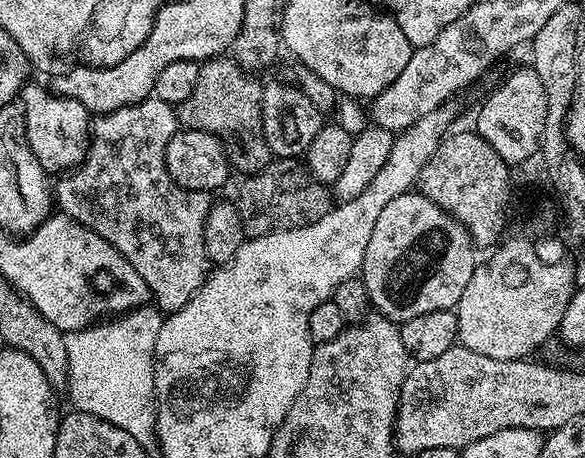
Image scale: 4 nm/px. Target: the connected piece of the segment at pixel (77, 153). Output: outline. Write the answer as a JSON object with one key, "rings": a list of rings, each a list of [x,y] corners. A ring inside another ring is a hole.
{"rings":[[[28,84],[21,91],[27,143],[29,148],[33,148],[33,156],[37,156],[43,170],[70,172],[82,164],[84,156],[87,155],[93,114],[85,108],[85,104],[56,94],[48,87],[47,90],[43,86]]]}

